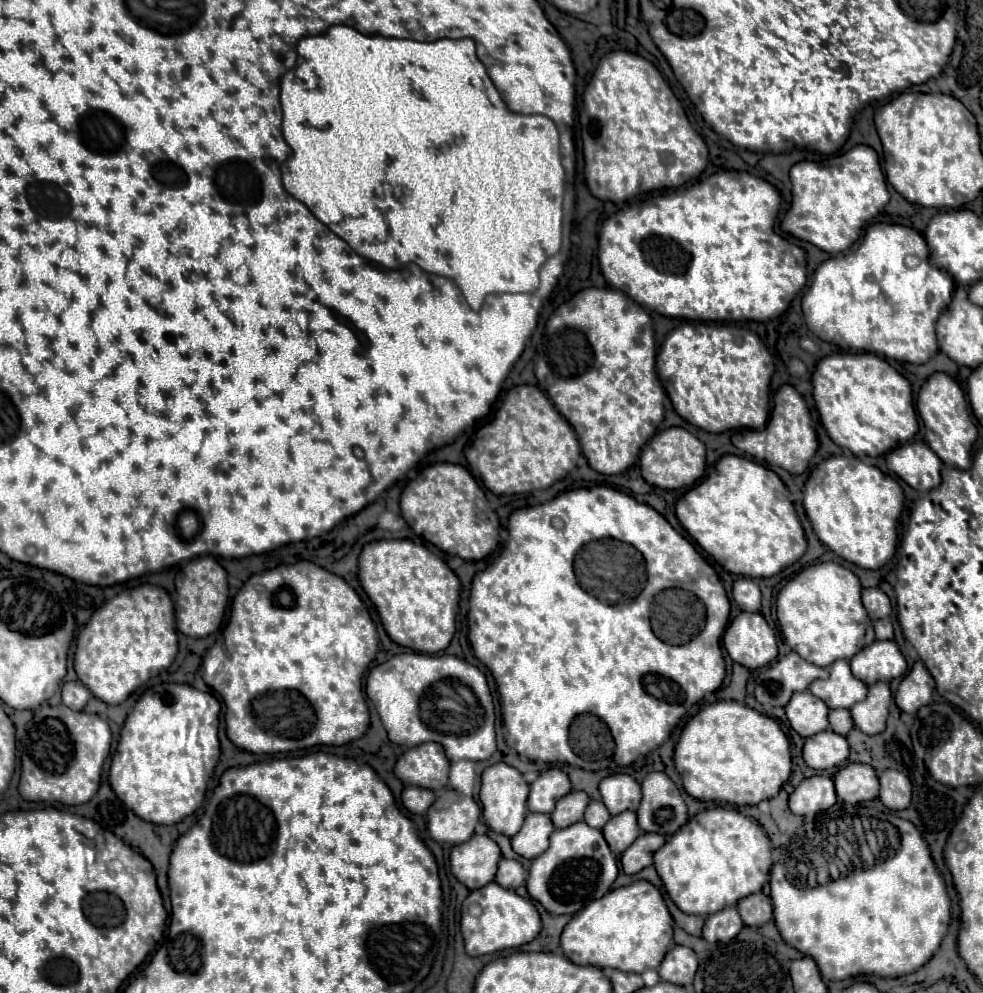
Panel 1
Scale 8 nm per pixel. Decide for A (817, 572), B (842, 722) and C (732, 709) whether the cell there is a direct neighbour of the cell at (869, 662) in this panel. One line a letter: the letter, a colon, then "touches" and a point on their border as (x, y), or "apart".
A: touches (861, 649)
B: apart
C: apart

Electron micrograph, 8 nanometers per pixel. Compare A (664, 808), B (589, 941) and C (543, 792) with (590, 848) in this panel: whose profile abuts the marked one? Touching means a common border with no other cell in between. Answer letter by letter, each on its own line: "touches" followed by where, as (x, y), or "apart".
A: apart
B: touches (592, 901)
C: apart

